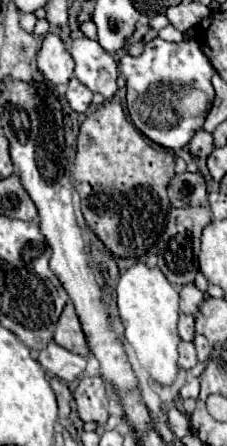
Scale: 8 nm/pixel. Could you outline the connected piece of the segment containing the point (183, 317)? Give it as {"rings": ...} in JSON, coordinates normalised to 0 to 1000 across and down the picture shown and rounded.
{"rings":[[[793,704],[784,749],[802,762],[855,762],[863,744],[855,744],[855,709],[846,704]]]}

